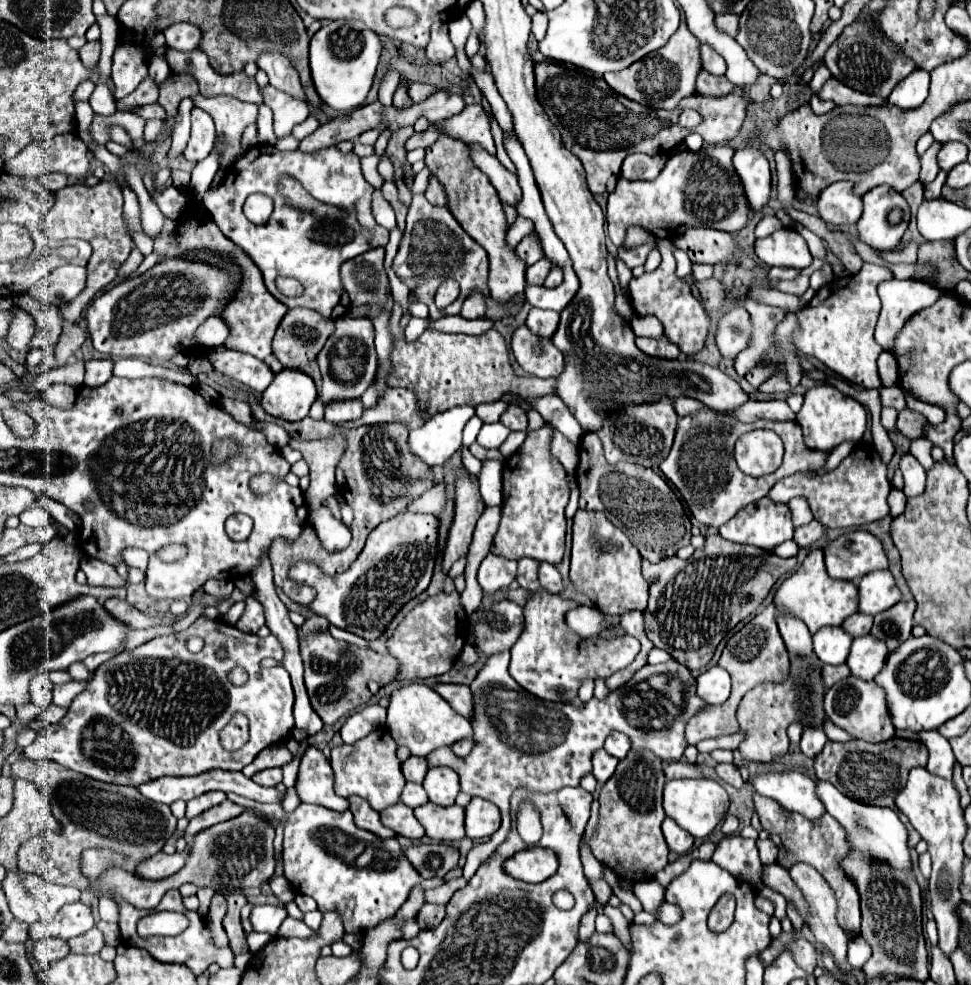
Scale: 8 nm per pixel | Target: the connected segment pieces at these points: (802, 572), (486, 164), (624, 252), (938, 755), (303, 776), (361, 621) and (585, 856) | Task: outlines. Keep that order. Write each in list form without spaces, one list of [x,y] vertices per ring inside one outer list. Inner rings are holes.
[[[811,550],[801,568],[793,572],[775,592],[775,608],[779,614],[791,614],[803,620],[811,634],[823,626],[841,626],[841,622],[857,612],[857,586],[831,578],[823,566],[823,552]]]
[[[469,144],[471,148],[471,158],[475,162],[475,166],[479,166],[491,180],[491,184],[495,186],[495,190],[501,196],[501,202],[509,202],[511,206],[517,206],[519,198],[521,198],[521,186],[517,182],[517,176],[513,172],[509,172],[495,156],[487,154],[481,146]]]
[[[657,238],[641,244],[641,246],[635,246],[635,248],[619,248],[619,258],[627,264],[627,268],[635,268],[635,266],[643,266],[645,260],[647,260],[647,254],[657,248]]]
[[[937,730],[923,732],[919,736],[921,736],[921,742],[929,748],[929,764],[927,764],[927,770],[931,770],[931,774],[939,774],[943,778],[951,778],[955,756],[951,752],[949,740],[943,738]]]
[[[309,746],[301,758],[295,790],[299,800],[305,804],[319,804],[335,812],[349,808],[349,802],[333,792],[333,770],[329,760],[313,746]]]
[[[401,514],[379,524],[367,538],[367,544],[353,566],[337,576],[323,576],[315,564],[297,562],[289,576],[297,582],[317,588],[311,612],[325,616],[341,630],[349,630],[365,640],[381,636],[397,610],[425,592],[431,582],[437,560],[439,520],[433,514]]]
[[[581,844],[581,846],[579,846],[579,852],[581,852],[581,862],[583,862],[585,876],[587,876],[589,880],[603,878],[603,874],[601,874],[601,864],[599,864],[597,858],[591,854],[591,850],[589,850],[585,844]]]

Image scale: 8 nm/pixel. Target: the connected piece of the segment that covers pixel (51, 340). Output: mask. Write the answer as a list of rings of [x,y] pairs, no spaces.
[[[17,294],[13,296],[15,304],[25,304],[25,312],[31,314],[37,322],[37,332],[29,342],[29,348],[43,348],[55,350],[59,336],[61,336],[61,316],[51,304],[43,304],[35,300],[31,294]]]

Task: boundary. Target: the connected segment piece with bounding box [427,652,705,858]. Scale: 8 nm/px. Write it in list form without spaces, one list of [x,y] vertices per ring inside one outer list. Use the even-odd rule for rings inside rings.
[[[499,652],[495,656],[489,656],[485,666],[479,670],[477,678],[471,682],[471,694],[473,694],[473,750],[465,756],[451,756],[451,748],[439,748],[433,750],[427,760],[429,766],[451,766],[459,778],[461,778],[461,792],[467,792],[469,796],[481,796],[489,802],[493,802],[501,810],[501,826],[499,830],[489,838],[489,842],[479,844],[479,856],[487,858],[507,836],[507,790],[513,790],[517,786],[579,786],[581,778],[591,772],[591,754],[599,748],[603,748],[603,742],[611,730],[623,730],[633,744],[633,750],[651,750],[661,760],[679,760],[683,756],[683,750],[687,748],[687,740],[683,738],[683,730],[687,726],[687,718],[691,714],[697,714],[705,702],[697,696],[695,678],[691,672],[679,664],[677,660],[669,660],[665,664],[657,666],[643,666],[627,686],[615,690],[609,694],[607,700],[591,698],[587,704],[573,706],[573,704],[555,704],[539,700],[537,696],[523,690],[509,674],[509,652]]]

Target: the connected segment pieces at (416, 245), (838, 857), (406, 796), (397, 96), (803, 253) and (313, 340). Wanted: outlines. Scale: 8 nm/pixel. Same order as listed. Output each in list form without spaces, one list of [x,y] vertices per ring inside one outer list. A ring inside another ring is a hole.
[[[423,194],[413,196],[409,214],[407,214],[407,228],[405,234],[401,238],[399,244],[399,252],[393,258],[393,272],[401,278],[401,280],[413,280],[415,288],[413,288],[413,296],[429,306],[429,318],[441,318],[443,314],[459,314],[461,312],[461,304],[465,302],[465,298],[475,290],[485,294],[485,302],[487,302],[487,318],[489,320],[501,320],[507,316],[517,316],[519,310],[525,304],[525,294],[517,294],[515,298],[511,298],[505,306],[495,302],[489,294],[487,288],[487,252],[459,226],[459,222],[455,222],[455,218],[451,216],[451,212],[443,206],[433,206],[425,200]],[[453,278],[459,282],[461,286],[461,294],[459,298],[447,306],[447,310],[439,312],[437,306],[431,302],[431,294],[435,294],[437,286],[447,280]]]
[[[757,792],[753,794],[753,803],[763,828],[769,832],[769,840],[773,844],[777,844],[777,848],[779,848],[777,864],[783,866],[785,870],[789,870],[797,862],[805,862],[805,864],[813,866],[835,892],[839,926],[843,928],[843,932],[849,938],[859,936],[859,926],[861,926],[859,892],[855,888],[855,882],[847,876],[847,872],[839,864],[847,856],[847,842],[845,842],[845,834],[843,834],[843,828],[839,826],[839,822],[835,822],[835,818],[831,818],[829,814],[825,814],[823,818],[819,818],[815,822],[811,822],[799,814],[791,814],[789,818],[783,818],[783,808],[775,800],[763,798]]]
[[[407,782],[405,788],[403,788],[403,792],[401,792],[401,802],[407,804],[409,808],[417,808],[417,806],[427,804],[429,798],[427,798],[427,792],[423,790],[421,784],[411,784],[411,782]]]
[[[401,82],[399,88],[397,88],[397,92],[393,94],[393,104],[399,106],[399,108],[407,108],[407,106],[413,104],[411,98],[409,98],[409,94],[407,94],[407,84],[405,82]]]
[[[781,228],[767,238],[755,240],[755,254],[767,266],[787,266],[803,270],[811,264],[805,240],[793,228]]]
[[[307,308],[289,310],[273,338],[273,354],[283,368],[303,368],[317,358],[333,330],[333,320],[325,320]]]

